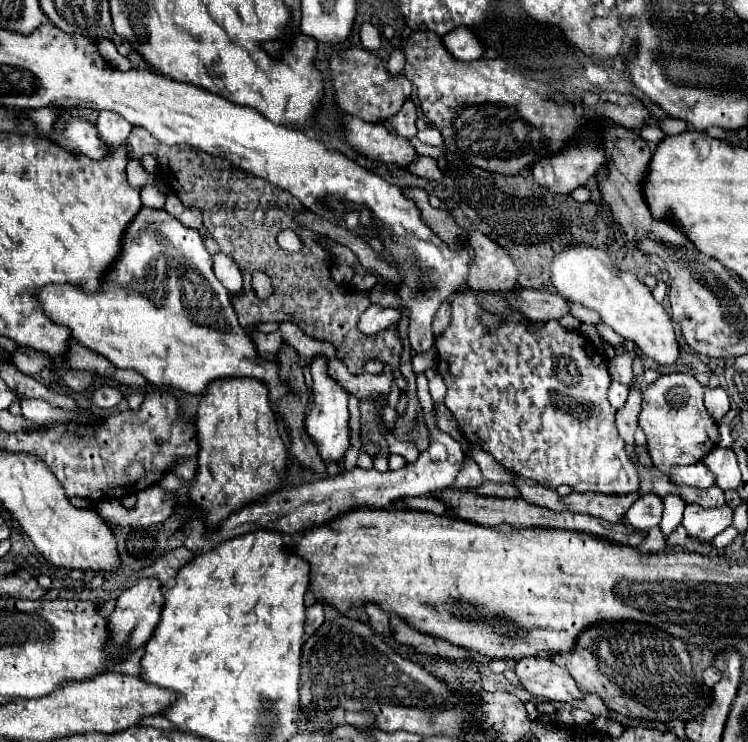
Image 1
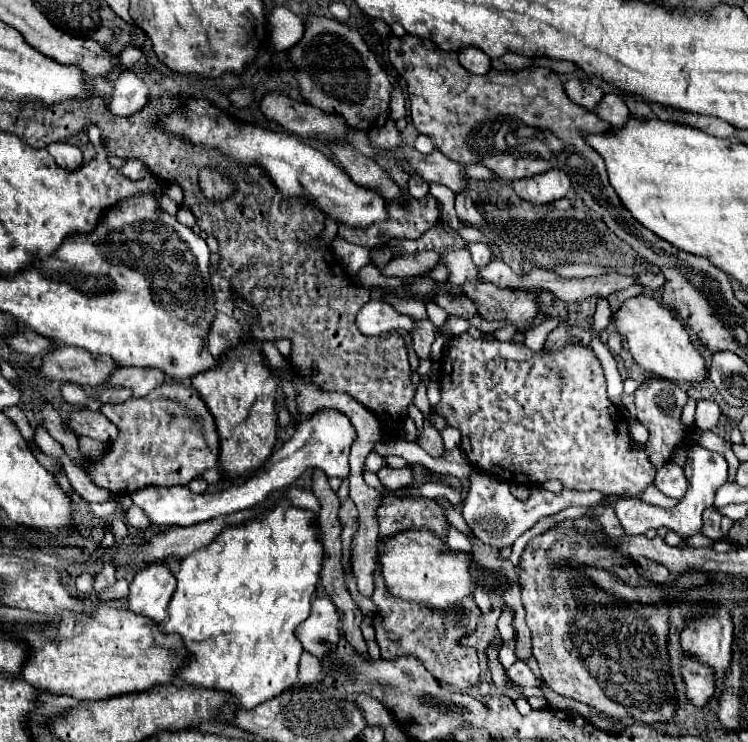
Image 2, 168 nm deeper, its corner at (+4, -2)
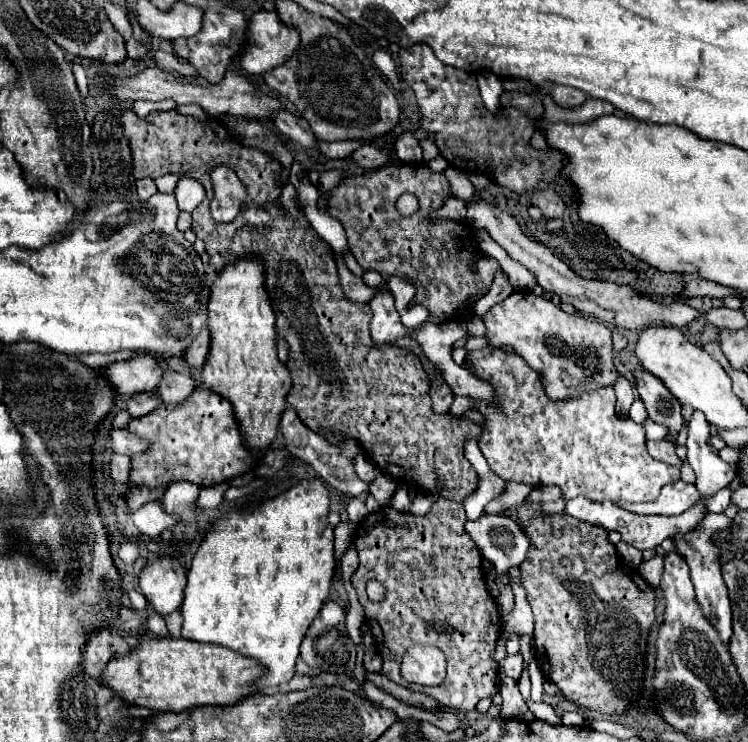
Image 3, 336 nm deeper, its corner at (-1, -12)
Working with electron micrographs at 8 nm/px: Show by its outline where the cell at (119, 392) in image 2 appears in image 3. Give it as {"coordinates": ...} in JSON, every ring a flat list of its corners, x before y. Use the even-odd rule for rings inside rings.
{"coordinates":[[141,392,127,400,127,412,133,418,141,418,141,416,153,412,155,408,159,408,161,404,163,404,163,400,155,392]]}

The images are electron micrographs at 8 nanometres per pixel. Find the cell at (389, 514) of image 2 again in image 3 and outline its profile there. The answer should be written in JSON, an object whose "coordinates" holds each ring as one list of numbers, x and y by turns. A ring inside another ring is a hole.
{"coordinates":[[439,498,425,516,383,506,371,512,357,528,353,544,359,552,359,568,351,578,369,628,371,622,377,622,371,632,379,634,377,650,383,658,381,672,399,684,399,666,405,650,411,644,437,646,447,658,447,678,443,682,447,690,411,690,427,694,443,708,459,712,475,710,479,700,497,694,499,678,493,654,503,626,499,606,481,570,483,556,471,536,467,536,465,522,463,506,445,498],[371,578,385,584,387,598,383,602,375,604,367,598,365,584]]}

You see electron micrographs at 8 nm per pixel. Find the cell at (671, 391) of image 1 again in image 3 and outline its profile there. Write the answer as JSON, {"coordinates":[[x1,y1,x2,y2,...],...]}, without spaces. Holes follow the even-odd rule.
{"coordinates":[[635,368,633,374,635,374,635,388,647,408,649,418,657,424,667,426,671,430,667,440,675,440,677,432,685,422,681,416,679,400,667,390,667,386,657,376,647,372,645,368]]}

